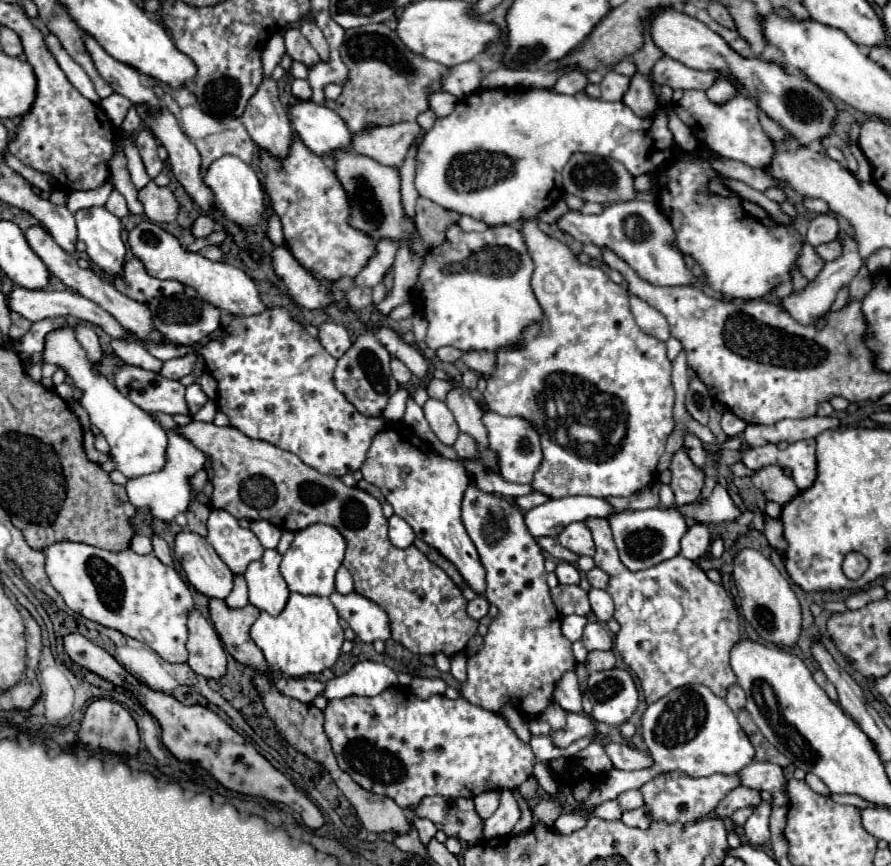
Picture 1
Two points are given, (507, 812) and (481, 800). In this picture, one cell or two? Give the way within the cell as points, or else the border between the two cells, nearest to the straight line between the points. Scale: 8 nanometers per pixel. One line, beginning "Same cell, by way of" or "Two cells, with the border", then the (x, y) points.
Two cells, with the border (484, 820), (488, 819), (488, 817), (491, 817), (496, 812), (496, 809), (498, 809), (498, 807), (500, 806), (501, 792)

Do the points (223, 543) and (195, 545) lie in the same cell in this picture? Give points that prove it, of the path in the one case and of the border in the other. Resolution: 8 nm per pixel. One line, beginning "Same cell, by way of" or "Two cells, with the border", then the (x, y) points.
Two cells, with the border (206, 538), (210, 545), (214, 547), (220, 559), (235, 576)

